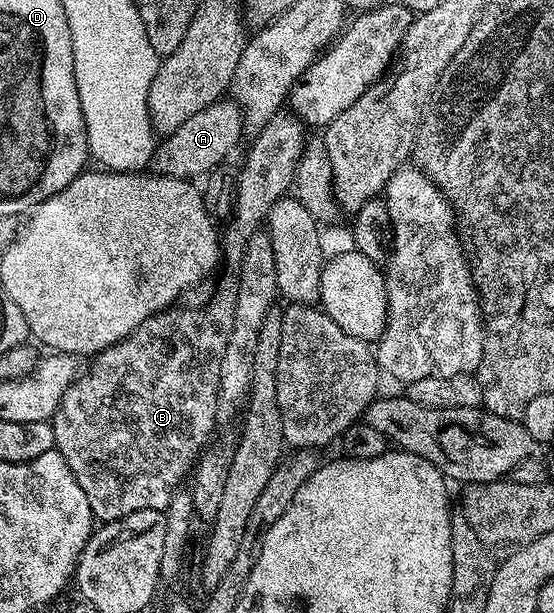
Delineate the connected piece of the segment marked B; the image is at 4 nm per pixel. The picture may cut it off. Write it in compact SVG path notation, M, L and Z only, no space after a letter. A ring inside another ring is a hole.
M279 111L277 115L260 130L257 130L254 142L250 145L250 150L246 153L246 162L236 173L236 200L234 202L234 211L225 222L224 228L220 233L220 261L224 268L221 270L222 278L218 281L218 290L207 299L203 305L182 305L175 303L169 309L162 309L158 313L153 313L140 327L136 327L134 333L129 333L123 341L117 345L103 349L101 353L93 358L90 370L83 372L64 391L64 399L60 399L60 407L54 412L52 424L54 427L54 448L60 456L68 463L72 475L80 483L80 487L88 495L88 503L92 507L95 518L99 522L115 521L124 515L132 515L132 511L144 511L145 509L165 509L170 506L170 500L174 497L176 490L187 480L192 466L197 462L203 449L211 444L210 436L214 433L214 425L219 424L218 419L218 392L220 391L220 363L224 363L224 351L228 347L228 335L232 335L232 319L236 319L236 295L238 294L238 272L240 263L244 257L244 251L248 245L248 239L256 232L259 232L260 226L267 220L270 208L278 200L284 198L291 192L294 183L294 172L298 166L298 160L302 150L306 148L308 140L308 129L297 117L286 111Z

